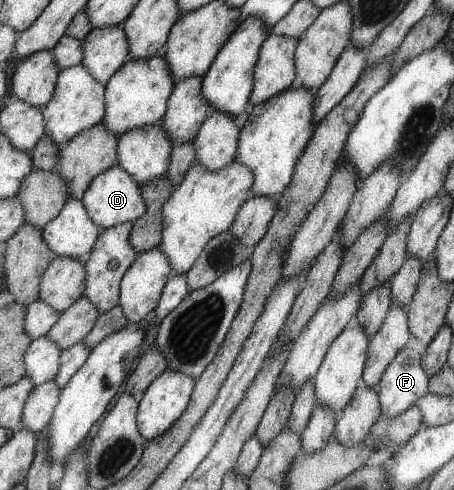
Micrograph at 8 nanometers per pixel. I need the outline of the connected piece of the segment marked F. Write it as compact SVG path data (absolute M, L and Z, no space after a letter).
M403 349L385 371L377 386L382 412L388 417L401 416L430 392L430 376L422 363L423 354Z

